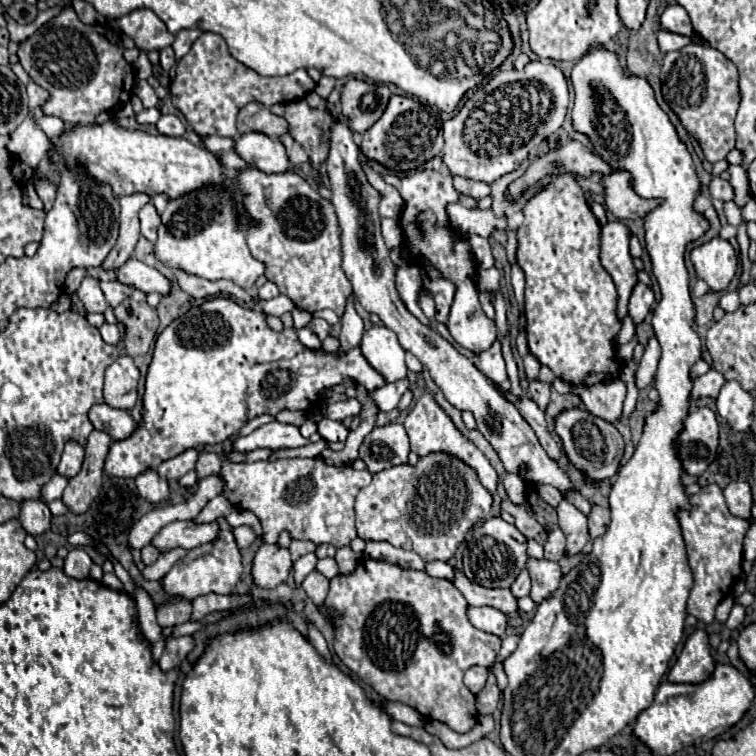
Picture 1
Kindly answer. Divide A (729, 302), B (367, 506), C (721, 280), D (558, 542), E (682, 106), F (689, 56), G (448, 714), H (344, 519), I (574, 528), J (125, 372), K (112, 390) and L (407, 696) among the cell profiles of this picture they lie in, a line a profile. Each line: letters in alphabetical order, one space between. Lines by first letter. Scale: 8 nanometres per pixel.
A
B
C
D
E F
G L
H
I
J K

